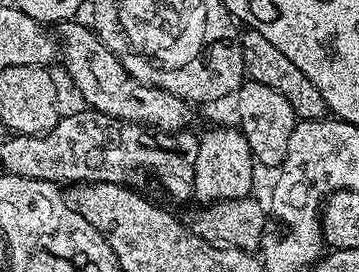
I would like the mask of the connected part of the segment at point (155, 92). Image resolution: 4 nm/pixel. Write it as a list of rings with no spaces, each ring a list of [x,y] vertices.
[[[66,21],[56,28],[59,40],[59,55],[76,89],[88,108],[137,125],[153,125],[166,133],[186,130],[193,119],[194,108],[175,93],[167,93],[158,87],[146,87],[138,83],[126,71],[122,61],[97,34],[92,26]]]

